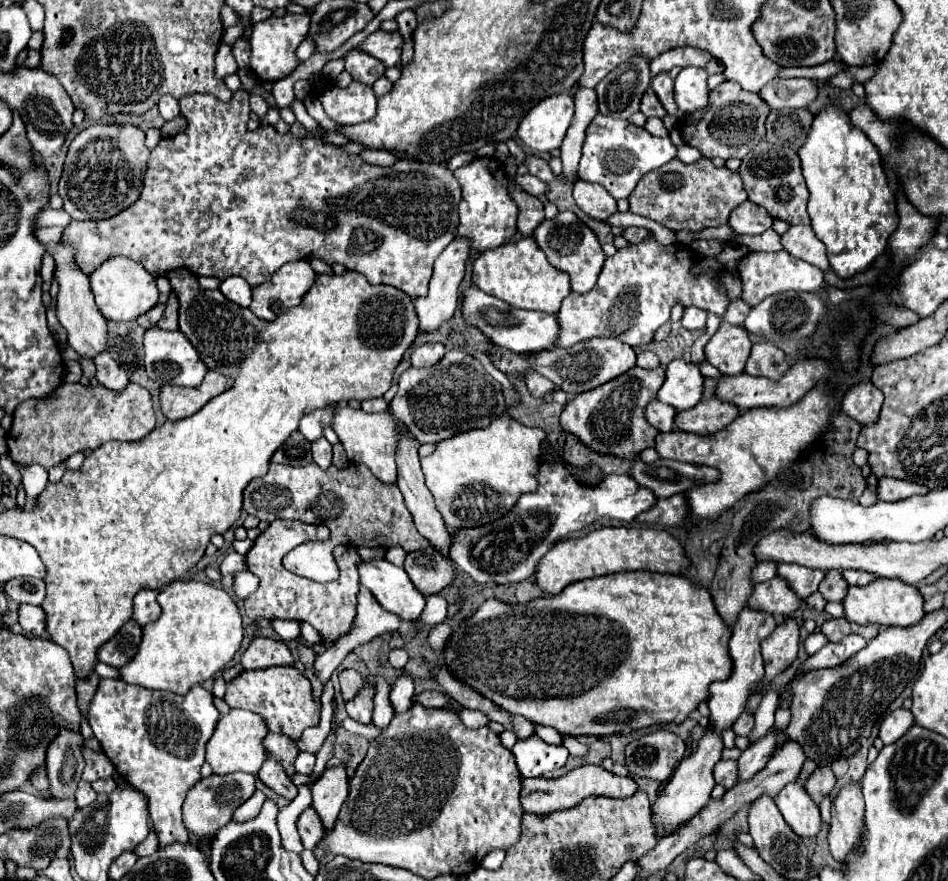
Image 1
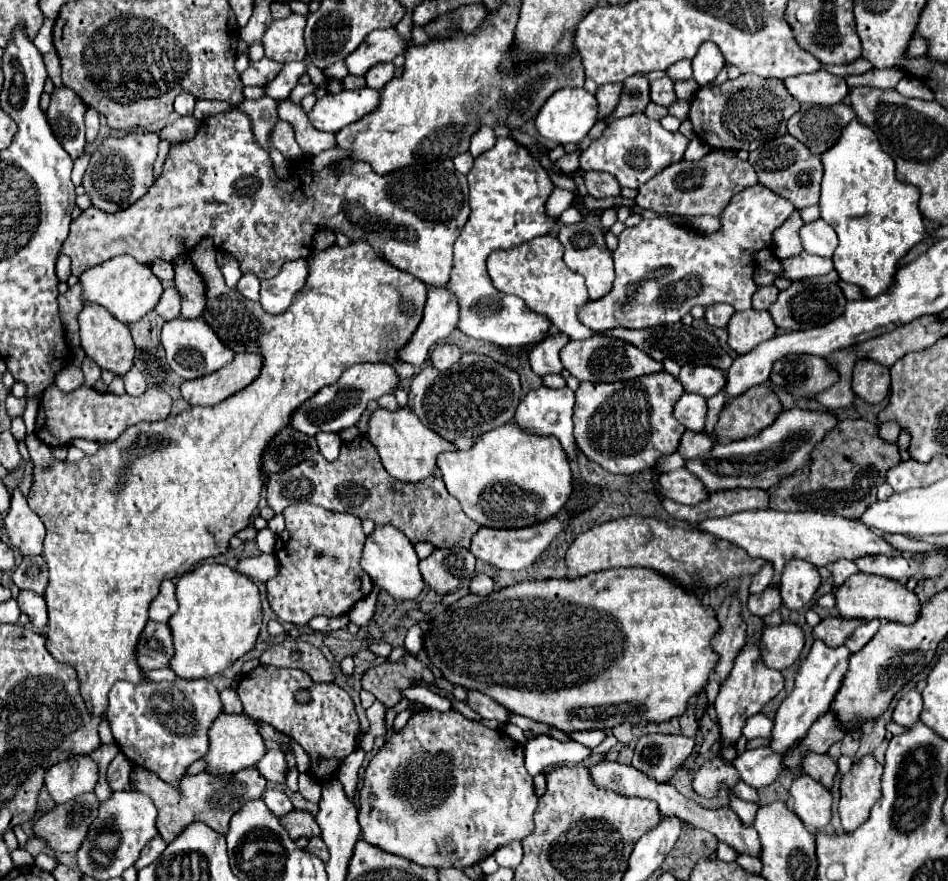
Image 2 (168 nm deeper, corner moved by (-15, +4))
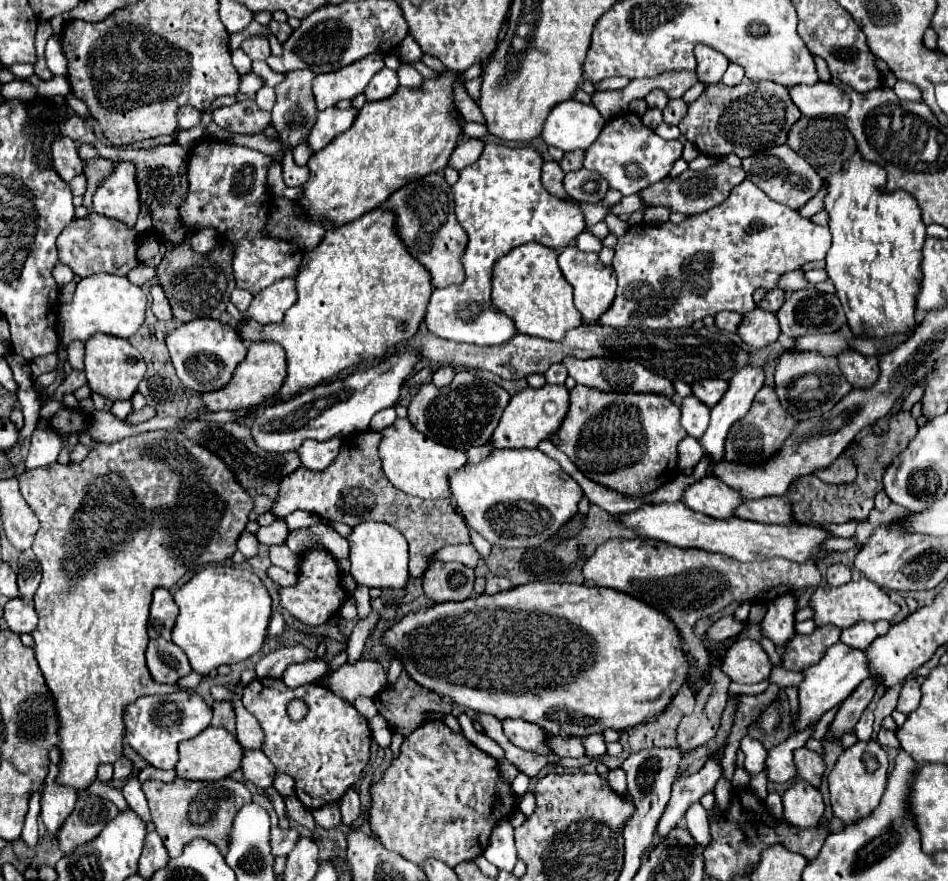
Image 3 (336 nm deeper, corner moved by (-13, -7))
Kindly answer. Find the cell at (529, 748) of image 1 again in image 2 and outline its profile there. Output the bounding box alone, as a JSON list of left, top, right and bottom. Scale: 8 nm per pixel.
[524,735,590,777]

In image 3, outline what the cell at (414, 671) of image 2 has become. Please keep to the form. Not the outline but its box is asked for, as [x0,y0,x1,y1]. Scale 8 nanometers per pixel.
[376,672,452,738]

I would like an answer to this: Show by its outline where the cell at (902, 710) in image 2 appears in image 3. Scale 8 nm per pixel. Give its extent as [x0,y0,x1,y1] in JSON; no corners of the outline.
[898,680,920,714]

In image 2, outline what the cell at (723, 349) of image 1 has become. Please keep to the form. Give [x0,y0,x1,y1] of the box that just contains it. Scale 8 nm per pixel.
[728,311,776,355]

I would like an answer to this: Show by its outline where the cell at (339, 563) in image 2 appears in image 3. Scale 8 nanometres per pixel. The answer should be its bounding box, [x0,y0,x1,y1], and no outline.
[280,548,346,626]

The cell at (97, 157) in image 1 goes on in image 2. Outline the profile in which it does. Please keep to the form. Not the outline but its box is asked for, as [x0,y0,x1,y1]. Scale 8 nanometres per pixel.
[82,131,160,213]

